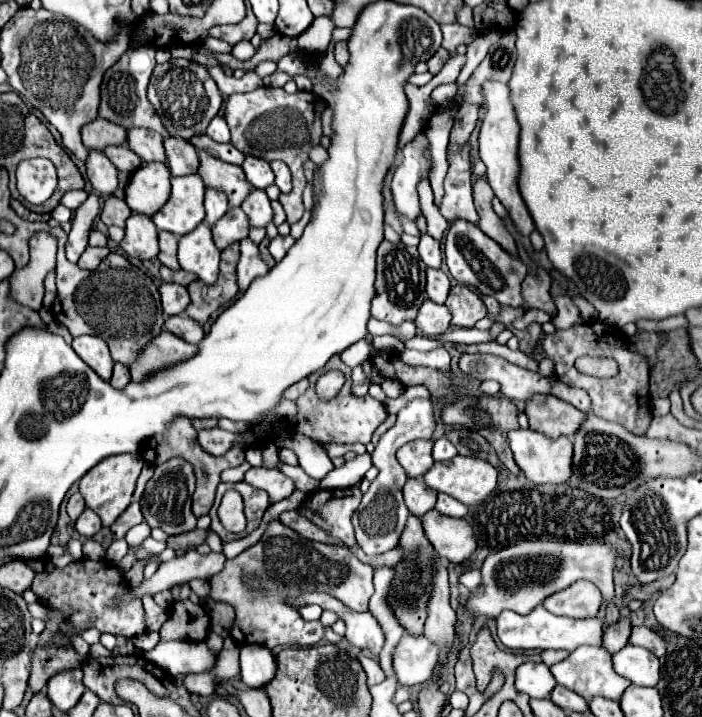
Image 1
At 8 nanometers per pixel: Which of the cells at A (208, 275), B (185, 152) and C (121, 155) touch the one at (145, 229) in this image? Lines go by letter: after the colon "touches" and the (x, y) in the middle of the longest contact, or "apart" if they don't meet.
A: apart
B: apart
C: apart

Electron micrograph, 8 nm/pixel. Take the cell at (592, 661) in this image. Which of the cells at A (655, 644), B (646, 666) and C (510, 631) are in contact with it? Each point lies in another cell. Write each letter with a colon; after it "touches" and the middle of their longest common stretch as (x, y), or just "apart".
A: apart
B: touches (618, 673)
C: touches (585, 644)

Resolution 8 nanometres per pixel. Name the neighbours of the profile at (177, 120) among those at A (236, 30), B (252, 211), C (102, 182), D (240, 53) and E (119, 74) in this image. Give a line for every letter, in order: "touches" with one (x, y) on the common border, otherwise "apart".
A: apart
B: apart
C: apart
D: apart
E: touches (152, 104)

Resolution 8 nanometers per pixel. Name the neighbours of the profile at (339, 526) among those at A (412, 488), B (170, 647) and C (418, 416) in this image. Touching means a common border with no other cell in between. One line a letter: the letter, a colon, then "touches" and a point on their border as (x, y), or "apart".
A: apart
B: apart
C: touches (352, 522)

